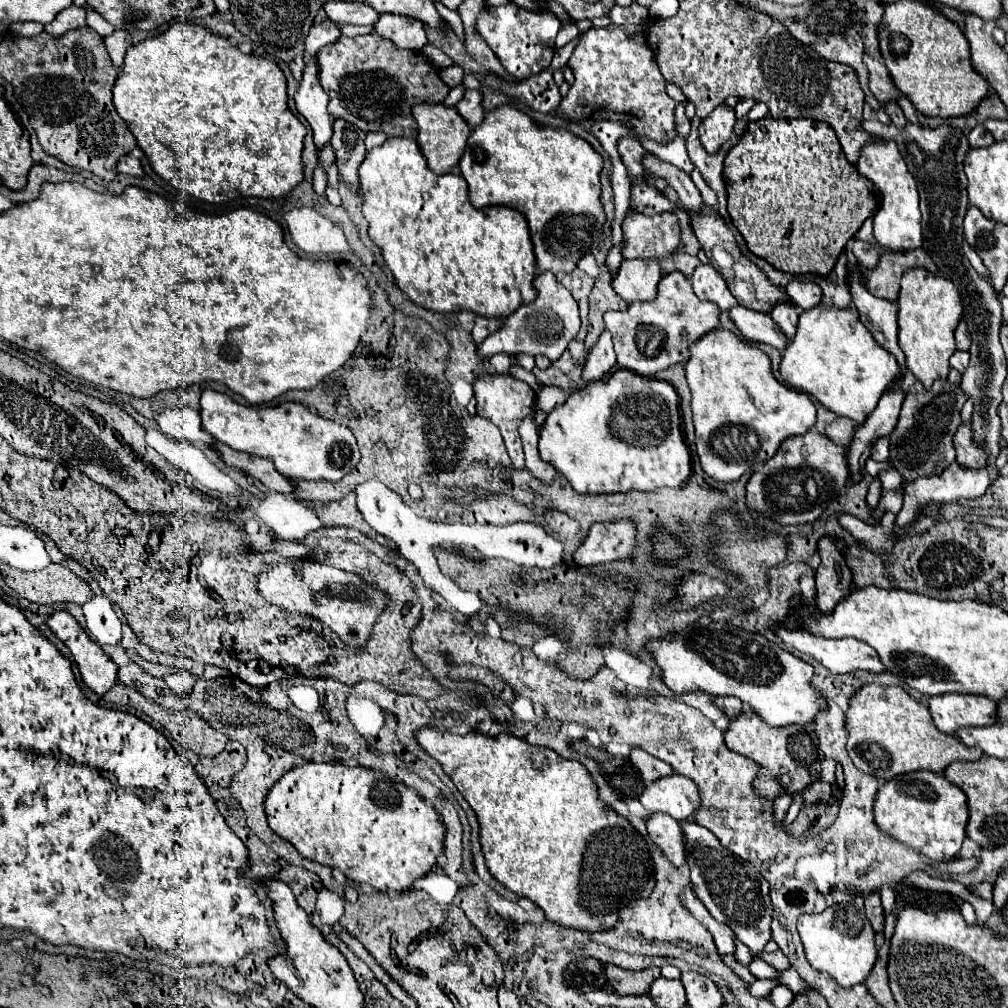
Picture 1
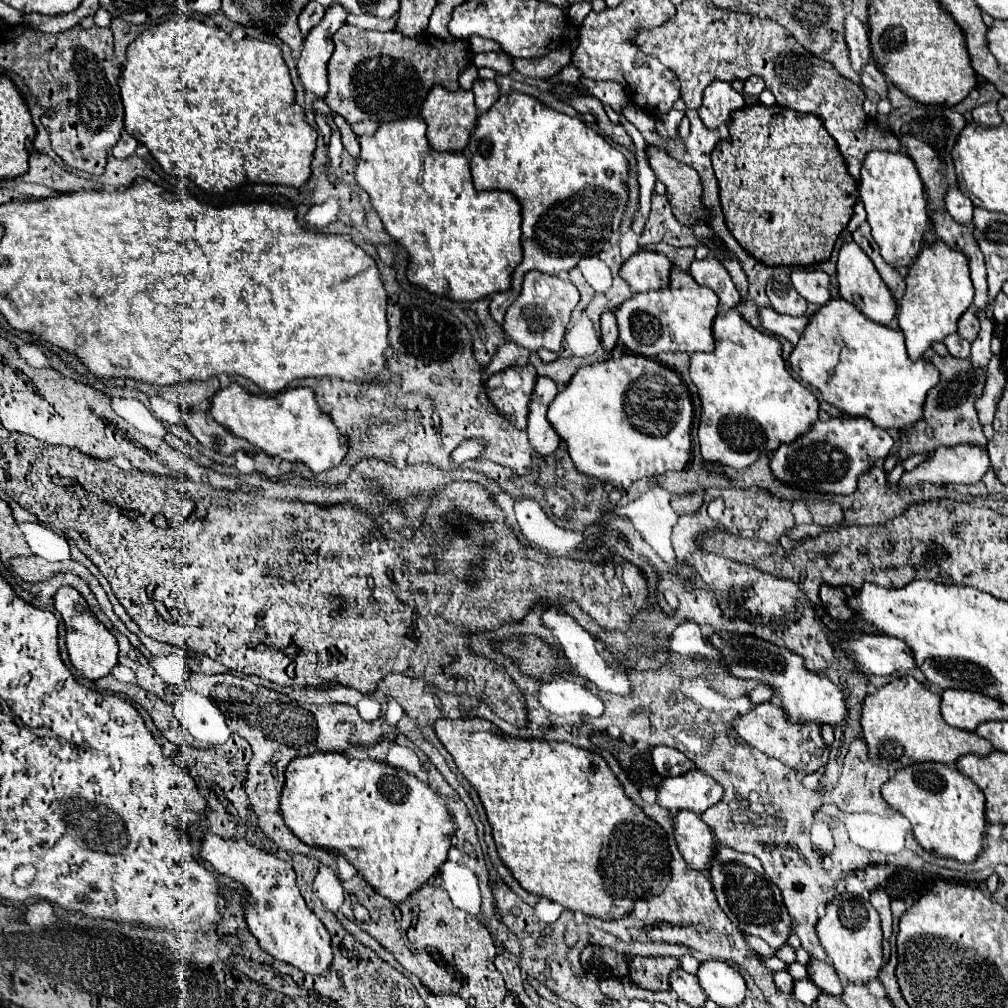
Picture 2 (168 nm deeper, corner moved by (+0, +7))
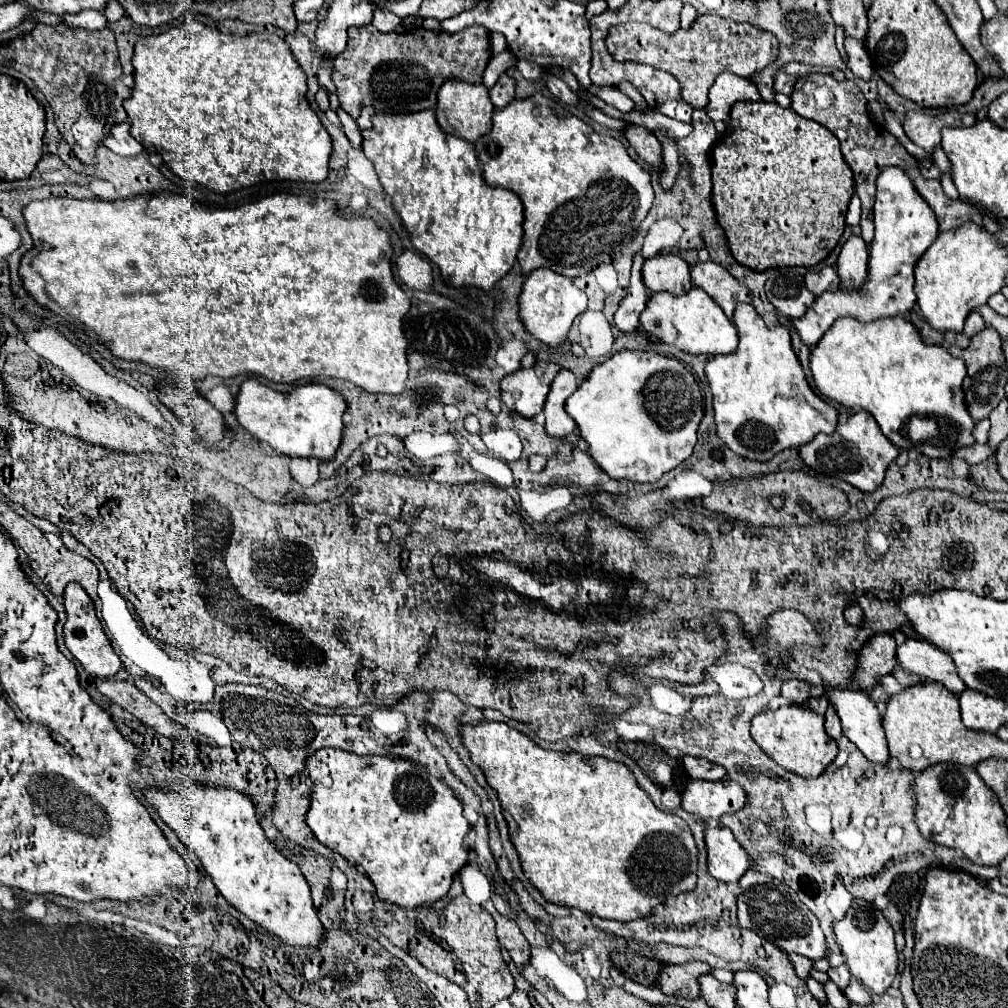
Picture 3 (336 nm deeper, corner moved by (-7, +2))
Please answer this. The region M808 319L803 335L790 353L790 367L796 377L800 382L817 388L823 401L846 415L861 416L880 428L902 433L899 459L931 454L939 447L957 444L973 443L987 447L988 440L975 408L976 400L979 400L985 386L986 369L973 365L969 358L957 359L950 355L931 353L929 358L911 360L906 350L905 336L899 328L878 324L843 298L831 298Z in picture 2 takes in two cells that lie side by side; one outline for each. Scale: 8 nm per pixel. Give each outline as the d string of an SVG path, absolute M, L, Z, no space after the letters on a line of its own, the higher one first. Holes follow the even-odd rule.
M831 298L808 319L807 327L789 358L790 367L800 382L817 388L823 401L839 408L846 415L864 417L885 430L902 433L923 420L927 393L940 382L941 373L929 358L909 358L905 336L899 328L878 324L843 298Z
M931 353L929 359L941 373L940 382L927 393L923 420L902 431L899 459L909 459L916 454L931 454L939 447L953 447L957 444L973 443L987 447L988 440L983 434L975 408L976 400L979 400L985 386L986 369L973 365L969 358L957 359L950 355Z

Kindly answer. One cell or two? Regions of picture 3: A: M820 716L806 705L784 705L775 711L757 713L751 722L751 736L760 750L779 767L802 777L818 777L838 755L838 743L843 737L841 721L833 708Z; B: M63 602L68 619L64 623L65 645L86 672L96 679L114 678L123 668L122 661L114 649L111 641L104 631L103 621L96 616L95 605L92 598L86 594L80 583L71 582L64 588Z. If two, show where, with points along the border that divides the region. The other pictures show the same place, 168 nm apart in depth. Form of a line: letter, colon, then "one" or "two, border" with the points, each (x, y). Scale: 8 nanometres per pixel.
A: two, border (823, 716), (824, 729), (836, 742)
B: one

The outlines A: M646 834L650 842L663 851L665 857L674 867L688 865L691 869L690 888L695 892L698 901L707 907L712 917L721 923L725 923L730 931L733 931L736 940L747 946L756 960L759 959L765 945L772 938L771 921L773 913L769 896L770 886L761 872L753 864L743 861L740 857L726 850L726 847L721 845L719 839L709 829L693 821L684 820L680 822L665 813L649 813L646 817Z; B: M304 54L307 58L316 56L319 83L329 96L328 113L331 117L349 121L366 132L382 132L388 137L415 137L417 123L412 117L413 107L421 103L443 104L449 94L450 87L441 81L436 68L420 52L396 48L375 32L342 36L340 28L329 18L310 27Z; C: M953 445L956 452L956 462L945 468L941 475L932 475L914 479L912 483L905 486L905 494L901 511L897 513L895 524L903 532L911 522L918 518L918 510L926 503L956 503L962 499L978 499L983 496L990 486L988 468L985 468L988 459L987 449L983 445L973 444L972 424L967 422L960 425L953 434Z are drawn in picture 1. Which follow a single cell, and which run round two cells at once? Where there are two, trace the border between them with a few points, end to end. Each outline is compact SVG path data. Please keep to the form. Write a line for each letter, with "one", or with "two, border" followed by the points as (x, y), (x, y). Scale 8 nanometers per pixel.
A: two, border (680, 822), (683, 843), (686, 864)
B: two, border (341, 35), (333, 44), (323, 46), (316, 55)
C: two, border (955, 462), (967, 467), (983, 466)

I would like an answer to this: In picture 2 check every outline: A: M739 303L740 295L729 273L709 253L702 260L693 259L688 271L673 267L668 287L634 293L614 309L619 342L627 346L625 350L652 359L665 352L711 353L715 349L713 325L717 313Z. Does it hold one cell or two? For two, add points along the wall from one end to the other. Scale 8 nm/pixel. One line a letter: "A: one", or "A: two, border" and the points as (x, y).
A: two, border (688, 271), (697, 284), (705, 285), (717, 296), (721, 307)

